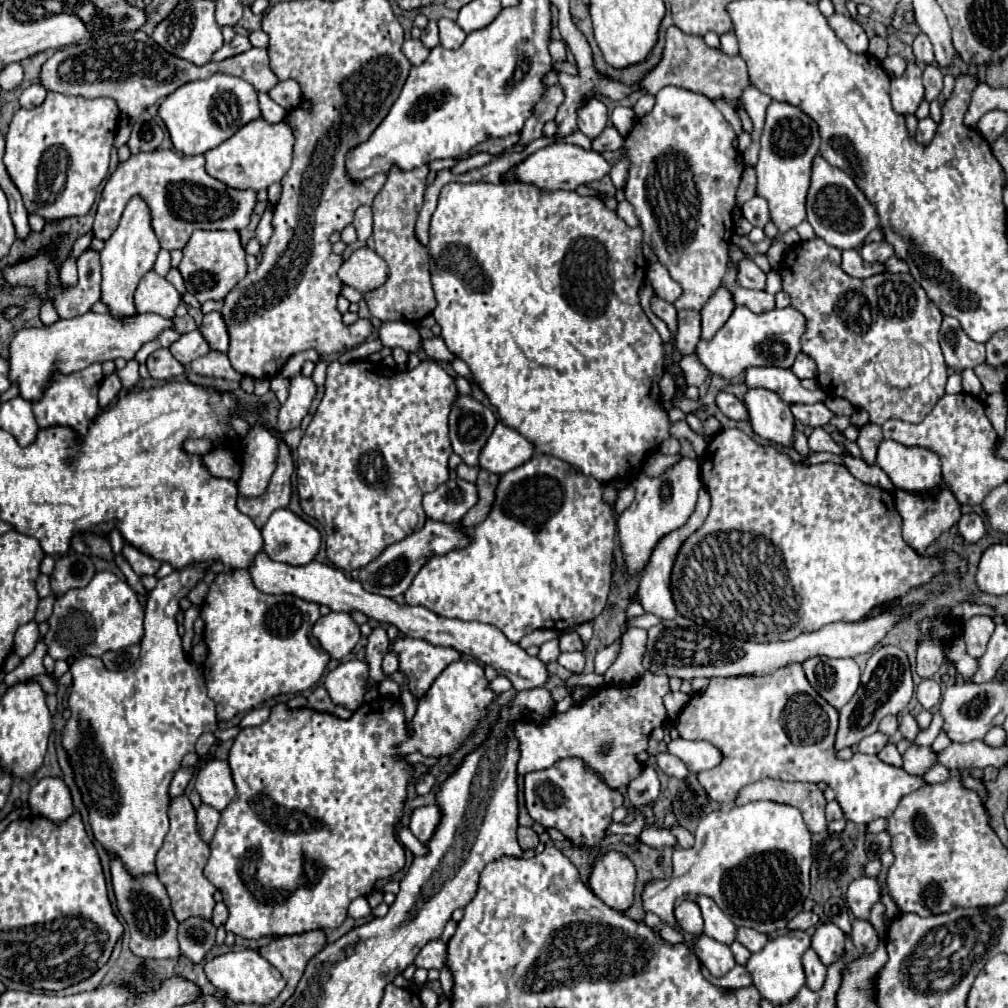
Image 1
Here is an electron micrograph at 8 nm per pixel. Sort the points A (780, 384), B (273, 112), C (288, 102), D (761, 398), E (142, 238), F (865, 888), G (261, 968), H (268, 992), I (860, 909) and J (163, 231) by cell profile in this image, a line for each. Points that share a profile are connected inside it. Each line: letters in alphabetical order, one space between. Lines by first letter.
A
B
C
D
E
F I
G H
J

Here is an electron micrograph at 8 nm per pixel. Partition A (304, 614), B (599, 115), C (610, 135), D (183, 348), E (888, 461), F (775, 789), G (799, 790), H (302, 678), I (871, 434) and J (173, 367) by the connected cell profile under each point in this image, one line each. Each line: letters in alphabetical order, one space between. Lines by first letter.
A H
B
C
D
E
F G
I
J

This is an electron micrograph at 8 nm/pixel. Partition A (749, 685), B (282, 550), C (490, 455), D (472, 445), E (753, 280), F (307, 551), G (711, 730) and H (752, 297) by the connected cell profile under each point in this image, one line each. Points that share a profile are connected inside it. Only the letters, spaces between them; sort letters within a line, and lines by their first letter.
A G
B F
C
D
E
H

